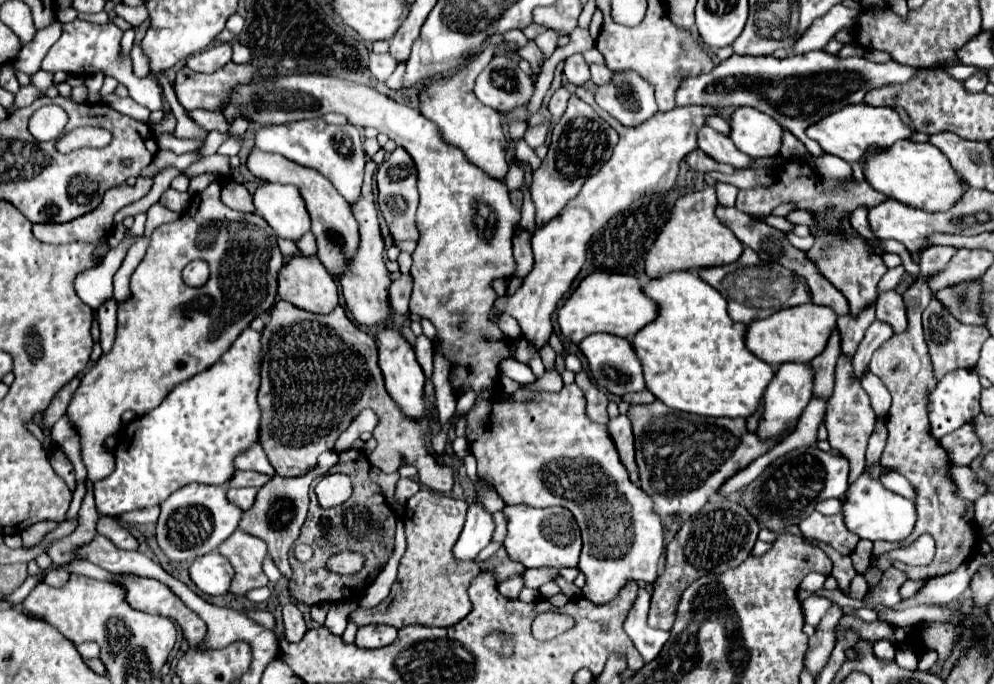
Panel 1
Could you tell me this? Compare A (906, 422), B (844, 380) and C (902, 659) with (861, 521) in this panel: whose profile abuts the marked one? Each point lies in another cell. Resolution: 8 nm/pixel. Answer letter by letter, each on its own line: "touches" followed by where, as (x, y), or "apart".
A: touches (914, 523)
B: touches (858, 477)
C: apart

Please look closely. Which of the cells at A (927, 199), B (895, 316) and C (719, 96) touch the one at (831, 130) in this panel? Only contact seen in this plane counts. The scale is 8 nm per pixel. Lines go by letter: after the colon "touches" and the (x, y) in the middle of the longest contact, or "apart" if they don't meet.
A: touches (892, 145)
B: apart
C: touches (821, 119)

